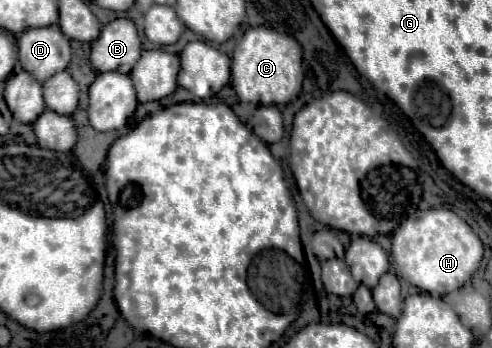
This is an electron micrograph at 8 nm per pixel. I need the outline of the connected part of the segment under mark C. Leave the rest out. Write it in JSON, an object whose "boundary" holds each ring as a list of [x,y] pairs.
{"boundary":[[[257,26],[249,28],[233,52],[231,80],[237,96],[251,104],[285,106],[301,92],[303,84],[303,56],[301,46],[291,36],[285,36],[273,28]]]}

